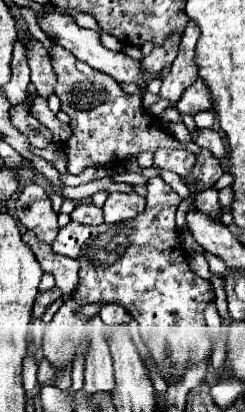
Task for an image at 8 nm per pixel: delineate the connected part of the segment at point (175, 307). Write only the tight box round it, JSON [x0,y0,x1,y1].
[43,176,215,380]

